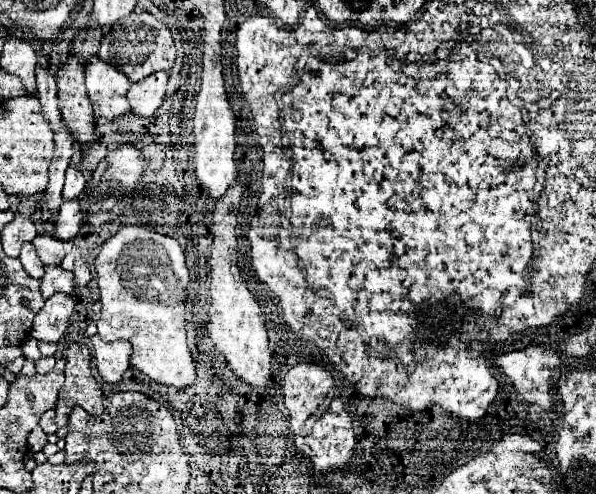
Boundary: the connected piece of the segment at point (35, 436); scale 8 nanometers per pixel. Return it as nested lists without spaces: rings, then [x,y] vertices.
[[[36,426],[36,428],[28,434],[28,446],[30,446],[32,452],[38,452],[38,450],[44,448],[44,444],[46,444],[46,434],[44,434],[44,430],[42,430],[40,426]]]

